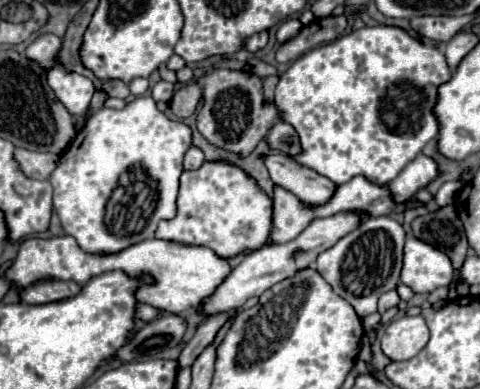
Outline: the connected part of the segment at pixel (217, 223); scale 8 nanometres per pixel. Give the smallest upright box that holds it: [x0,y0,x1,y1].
[156,162,272,258]

